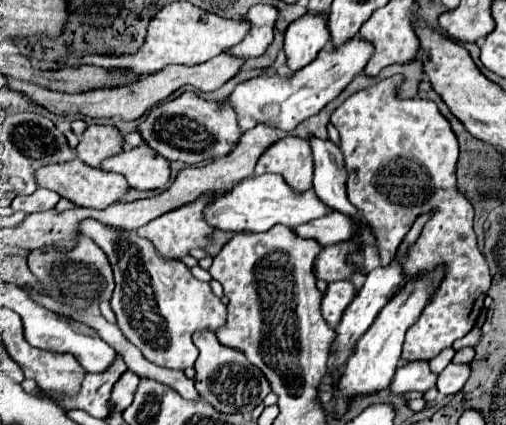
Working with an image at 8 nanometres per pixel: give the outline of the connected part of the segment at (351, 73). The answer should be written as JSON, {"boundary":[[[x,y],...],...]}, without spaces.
{"boundary":[[[353,37],[341,47],[325,47],[313,63],[299,69],[291,77],[263,73],[251,81],[239,83],[233,95],[227,99],[227,103],[231,103],[235,113],[249,115],[257,123],[291,131],[307,117],[317,115],[329,101],[333,101],[353,81],[355,75],[363,73],[371,55],[373,55],[373,47],[369,47],[367,41]]]}

